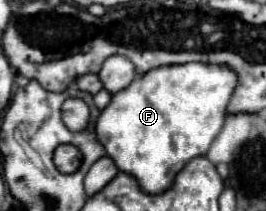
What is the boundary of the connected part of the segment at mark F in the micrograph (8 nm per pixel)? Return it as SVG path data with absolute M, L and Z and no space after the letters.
M186 62L154 68L142 76L138 76L128 88L116 92L112 102L100 112L96 122L98 140L102 140L106 154L118 164L118 170L130 172L138 176L144 192L166 192L176 174L196 156L204 156L218 136L220 128L228 118L228 102L238 86L238 74L226 64L202 64L202 62Z

